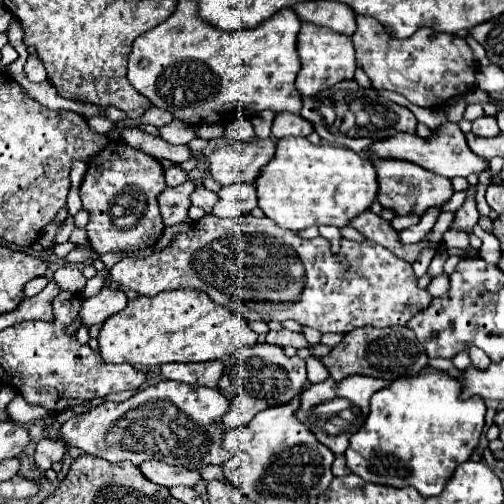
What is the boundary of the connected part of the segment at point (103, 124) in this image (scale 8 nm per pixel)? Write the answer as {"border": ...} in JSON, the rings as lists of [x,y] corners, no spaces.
{"border":[[[102,116],[88,118],[86,122],[88,122],[88,128],[90,128],[90,130],[94,130],[94,132],[98,132],[98,134],[108,134],[108,132],[114,128],[114,124],[112,124],[110,120],[102,118]]]}

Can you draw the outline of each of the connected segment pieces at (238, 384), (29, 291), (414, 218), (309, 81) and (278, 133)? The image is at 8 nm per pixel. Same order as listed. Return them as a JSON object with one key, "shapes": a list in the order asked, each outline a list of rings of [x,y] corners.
{"shapes":[[[[254,344],[250,348],[242,348],[232,356],[224,358],[224,376],[220,378],[218,390],[230,400],[230,410],[220,420],[224,432],[230,432],[238,426],[246,426],[258,412],[288,404],[292,398],[300,396],[308,386],[306,378],[306,362],[298,356],[288,358],[280,346],[272,344]]],[[[40,276],[29,281],[24,287],[24,297],[31,298],[43,290],[43,288],[48,284],[49,280]]],[[[412,212],[412,214],[406,214],[406,216],[396,216],[392,220],[392,226],[396,226],[396,228],[410,228],[410,226],[418,224],[418,220],[420,220],[420,216]]],[[[304,22],[300,28],[300,34],[298,34],[298,56],[300,56],[302,70],[298,72],[298,78],[296,78],[296,90],[304,98],[312,98],[342,80],[354,78],[354,72],[356,72],[354,46],[352,46],[352,40],[344,34]]],[[[278,112],[272,124],[272,136],[274,138],[284,138],[284,136],[308,136],[312,132],[312,126],[308,120],[288,114],[288,112]]]]}

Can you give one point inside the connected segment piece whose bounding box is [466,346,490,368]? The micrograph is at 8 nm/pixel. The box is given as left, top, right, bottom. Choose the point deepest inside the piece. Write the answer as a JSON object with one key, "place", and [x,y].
{"place":[478,357]}

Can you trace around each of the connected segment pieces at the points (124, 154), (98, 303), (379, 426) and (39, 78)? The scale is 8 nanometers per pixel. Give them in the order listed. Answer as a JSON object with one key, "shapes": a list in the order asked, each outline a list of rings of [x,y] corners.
{"shapes":[[[[110,140],[102,152],[90,158],[88,172],[80,186],[82,210],[90,214],[90,222],[86,230],[88,230],[88,242],[92,250],[102,256],[108,252],[136,252],[140,248],[152,248],[164,232],[164,222],[162,222],[158,200],[156,200],[164,188],[166,188],[164,168],[156,158],[152,158],[150,154],[138,148],[132,148],[124,140]]],[[[104,286],[96,296],[84,298],[82,308],[78,312],[78,318],[82,320],[84,326],[92,328],[94,324],[102,324],[112,314],[118,314],[120,310],[124,310],[126,302],[128,302],[128,298],[122,290]]],[[[432,371],[398,378],[390,386],[378,390],[370,400],[370,414],[364,426],[350,438],[350,446],[344,452],[346,466],[350,468],[350,472],[354,472],[366,482],[396,488],[412,486],[422,496],[438,496],[444,490],[446,480],[452,476],[454,468],[472,456],[484,428],[484,414],[486,414],[484,400],[480,400],[480,396],[460,400],[458,392],[461,392],[461,388],[456,378],[443,372]]],[[[29,54],[24,71],[26,72],[27,78],[32,82],[39,83],[47,79],[47,72],[38,55]]]]}

